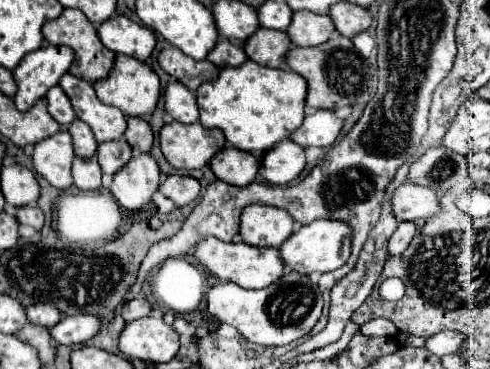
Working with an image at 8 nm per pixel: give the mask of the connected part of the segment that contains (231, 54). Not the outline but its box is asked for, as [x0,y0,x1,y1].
[206,41,248,67]

